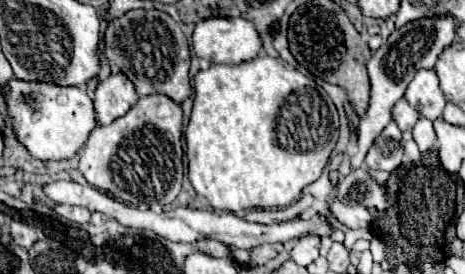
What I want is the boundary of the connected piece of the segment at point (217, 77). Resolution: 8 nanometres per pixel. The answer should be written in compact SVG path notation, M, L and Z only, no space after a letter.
M260 55L260 57L246 61L246 63L240 63L240 65L210 65L206 71L198 71L198 75L194 77L194 93L196 93L194 95L194 107L192 107L190 123L188 123L188 129L186 129L188 177L190 177L190 183L194 185L196 193L206 197L216 211L234 211L236 213L236 211L248 211L248 209L254 209L254 207L260 207L260 209L288 207L300 197L300 191L306 185L310 185L312 181L316 181L322 175L322 169L326 167L328 157L330 157L330 153L332 153L332 149L338 141L340 121L338 121L338 111L336 111L330 95L314 79L310 79L310 77L302 75L300 71L280 63L274 57Z

